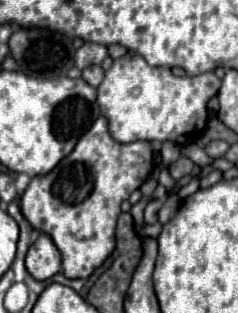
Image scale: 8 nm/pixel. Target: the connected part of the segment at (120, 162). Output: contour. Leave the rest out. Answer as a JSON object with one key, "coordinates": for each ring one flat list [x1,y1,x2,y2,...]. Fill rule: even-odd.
{"coordinates":[[98,116,74,150,48,174,34,176,20,198,26,220,52,236,62,254,62,272,68,278,88,278,112,254,120,204,142,186,152,172,150,142,120,144,112,140,108,122]]}

